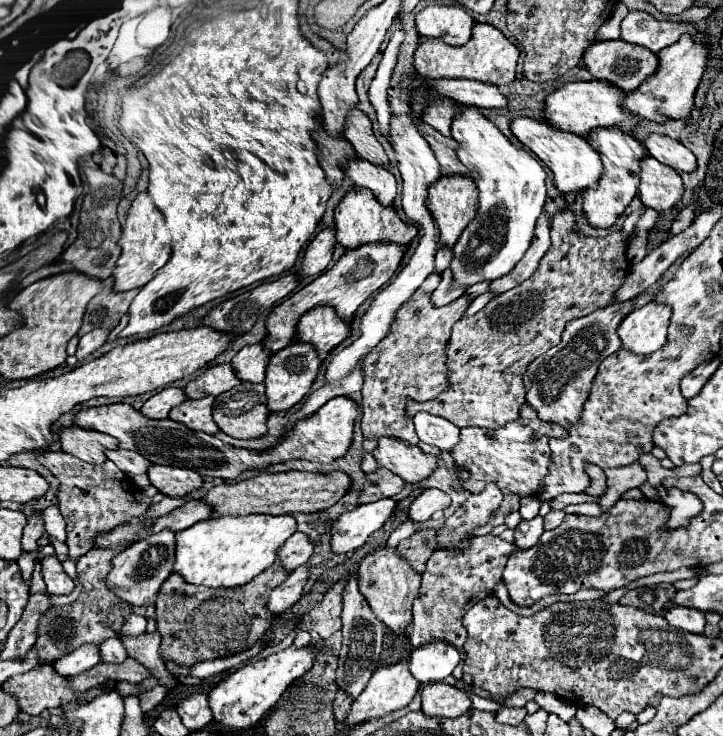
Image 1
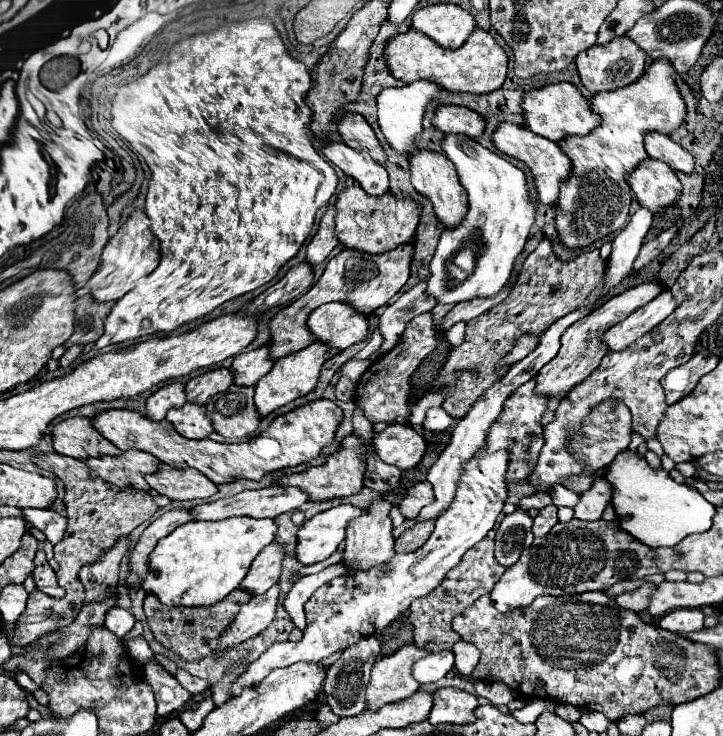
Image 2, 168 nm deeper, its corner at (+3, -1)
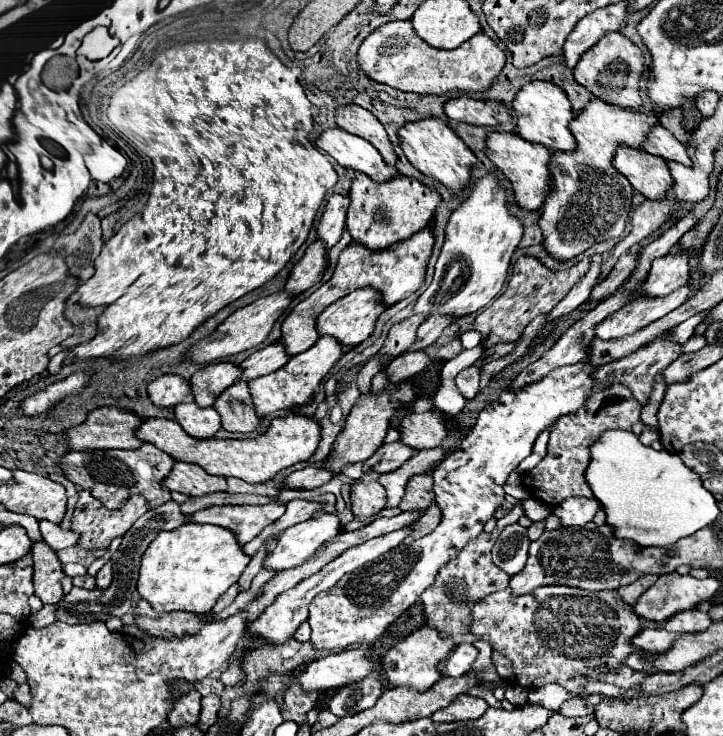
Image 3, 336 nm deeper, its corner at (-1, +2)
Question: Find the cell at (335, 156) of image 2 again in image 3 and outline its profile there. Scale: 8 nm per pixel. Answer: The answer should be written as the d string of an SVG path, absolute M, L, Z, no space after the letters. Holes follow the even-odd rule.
M328 129L314 139L314 145L334 157L342 167L362 171L372 181L384 183L392 177L392 171L382 161L380 153L362 137L346 133L344 129Z

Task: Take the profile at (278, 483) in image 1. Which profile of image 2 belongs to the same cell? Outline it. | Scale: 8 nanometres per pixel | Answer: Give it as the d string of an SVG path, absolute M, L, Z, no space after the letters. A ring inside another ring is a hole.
M348 434L348 436L342 440L340 450L334 452L334 454L330 454L330 456L326 458L326 464L308 468L308 470L302 472L302 474L282 476L282 478L278 480L278 484L294 484L296 488L302 488L302 490L310 496L310 502L358 494L358 492L362 490L362 480L364 480L364 470L366 470L366 452L368 452L366 442L360 440L360 438L356 438L354 434Z

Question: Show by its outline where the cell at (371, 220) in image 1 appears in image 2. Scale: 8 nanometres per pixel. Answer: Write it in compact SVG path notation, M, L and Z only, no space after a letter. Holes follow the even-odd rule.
M354 182L336 198L336 236L346 248L354 248L366 254L382 254L414 238L420 214L422 206L410 198L394 196L392 192L374 198L366 194L358 182Z

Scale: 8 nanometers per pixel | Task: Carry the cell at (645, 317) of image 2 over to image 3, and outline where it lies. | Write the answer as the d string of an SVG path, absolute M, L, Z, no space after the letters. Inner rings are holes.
M680 287L666 297L636 299L632 305L618 309L610 317L606 317L602 323L598 323L596 337L608 341L608 339L618 339L618 337L636 333L638 329L650 325L652 321L656 321L656 319L668 315L670 311L674 311L676 307L680 307L686 301L686 297L690 297L690 289Z

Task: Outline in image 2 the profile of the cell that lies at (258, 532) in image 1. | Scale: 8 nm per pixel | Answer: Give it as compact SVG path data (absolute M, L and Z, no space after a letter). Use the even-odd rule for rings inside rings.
M224 518L216 522L190 522L160 538L148 558L148 574L140 586L164 606L212 606L228 596L244 580L250 564L262 548L272 544L274 520Z

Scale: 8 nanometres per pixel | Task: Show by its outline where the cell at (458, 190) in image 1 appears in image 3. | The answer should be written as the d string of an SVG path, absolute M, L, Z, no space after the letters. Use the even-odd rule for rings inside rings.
M422 119L422 121L406 123L398 135L400 135L400 145L404 155L420 173L440 181L454 195L462 195L468 189L472 181L472 165L476 163L476 157L458 139L452 127L448 127L440 119Z

